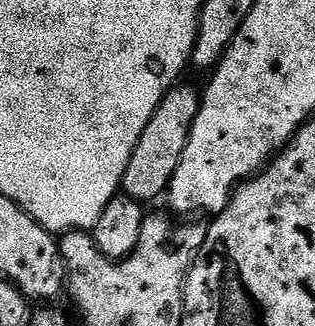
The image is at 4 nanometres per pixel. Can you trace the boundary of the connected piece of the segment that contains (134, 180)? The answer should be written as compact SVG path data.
M175 85L162 99L162 104L152 113L152 121L148 121L148 129L140 133L140 141L136 141L136 149L132 149L132 161L128 161L128 169L122 178L121 194L143 205L149 205L153 199L167 194L170 189L170 179L176 173L176 165L180 165L180 157L184 157L184 145L188 145L188 137L192 125L196 121L196 113L202 104L199 88Z

